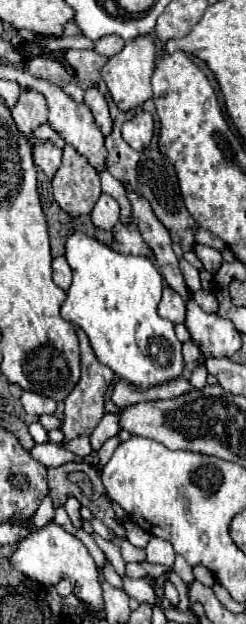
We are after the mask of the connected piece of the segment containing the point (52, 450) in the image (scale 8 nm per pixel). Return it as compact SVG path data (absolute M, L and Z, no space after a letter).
M50 442L34 446L34 448L30 450L30 454L32 454L40 464L44 464L46 468L50 468L50 466L60 466L60 464L66 464L66 462L72 462L72 460L74 460L74 462L80 460L76 454L68 452L66 448L62 448L62 446L58 446L58 444L50 444Z

